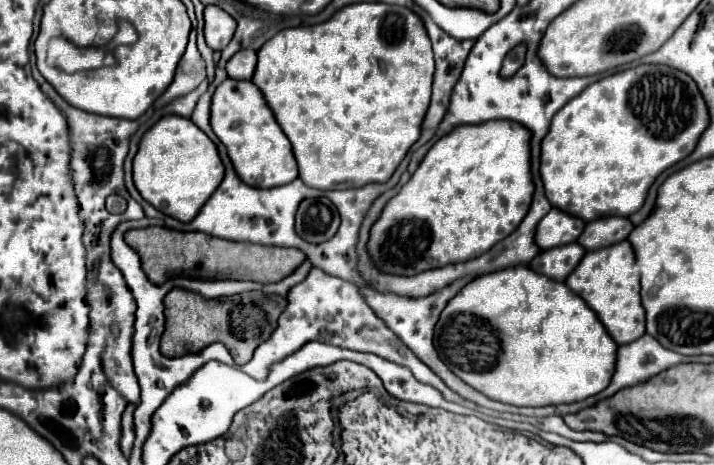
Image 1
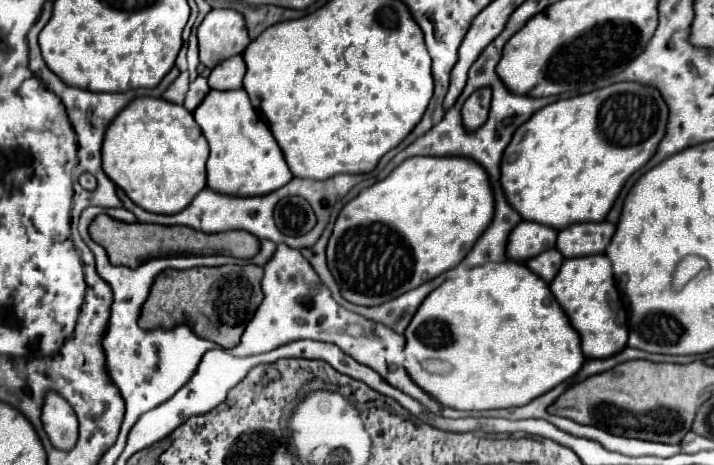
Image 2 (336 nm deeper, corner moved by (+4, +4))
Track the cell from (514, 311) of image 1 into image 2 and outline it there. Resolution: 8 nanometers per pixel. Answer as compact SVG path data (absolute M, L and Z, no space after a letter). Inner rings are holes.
M463 259L459 265L446 272L446 281L422 301L410 325L406 327L404 337L404 365L410 373L410 379L420 389L430 393L430 397L434 397L440 405L458 411L522 407L576 375L586 361L580 351L580 337L568 323L566 313L556 303L548 285L526 265L514 261L466 267ZM428 359L450 363L450 373L428 373L422 369L422 361Z

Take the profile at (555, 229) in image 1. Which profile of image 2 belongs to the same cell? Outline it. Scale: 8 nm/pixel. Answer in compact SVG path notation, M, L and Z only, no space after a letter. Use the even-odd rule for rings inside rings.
M520 221L506 243L506 257L508 261L528 261L530 257L536 257L538 253L552 249L556 243L556 231L538 225L532 221Z

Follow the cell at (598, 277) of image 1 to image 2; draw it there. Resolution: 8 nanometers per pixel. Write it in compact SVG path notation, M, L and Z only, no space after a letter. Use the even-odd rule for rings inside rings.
M588 255L576 259L564 259L562 269L550 281L550 291L558 305L570 319L570 325L580 335L580 349L586 359L602 359L620 353L628 341L626 309L614 287L612 265L604 255Z

